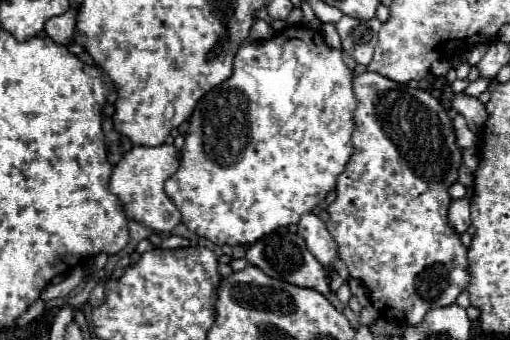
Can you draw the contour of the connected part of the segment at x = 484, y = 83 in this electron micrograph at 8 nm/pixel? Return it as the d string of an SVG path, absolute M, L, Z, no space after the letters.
M477 78L473 84L469 84L469 86L465 88L463 94L465 94L465 96L475 96L475 98L477 98L481 92L485 92L487 86L489 86L489 80L485 80L485 78Z

